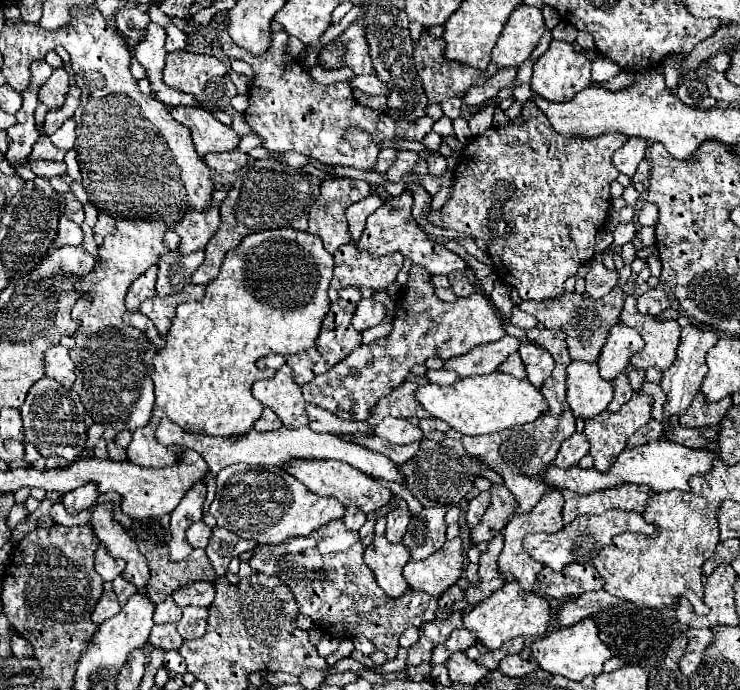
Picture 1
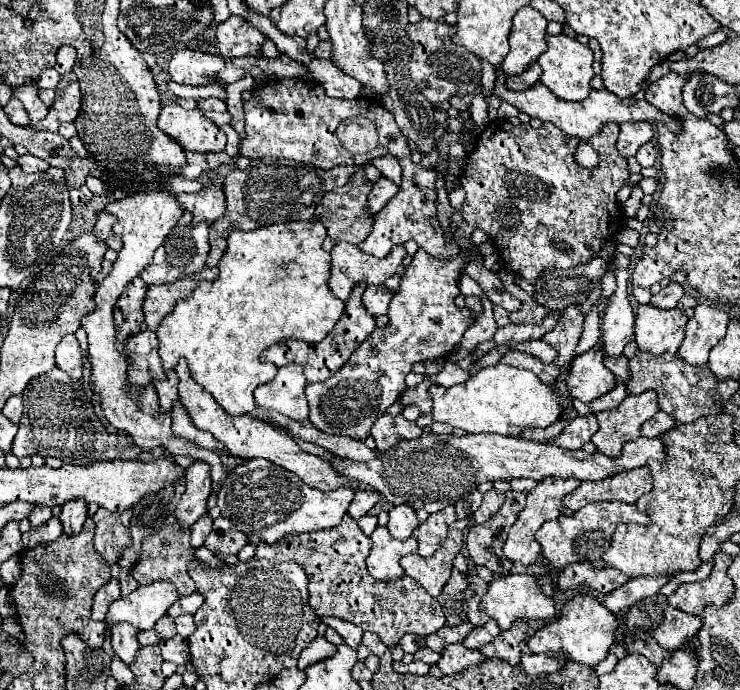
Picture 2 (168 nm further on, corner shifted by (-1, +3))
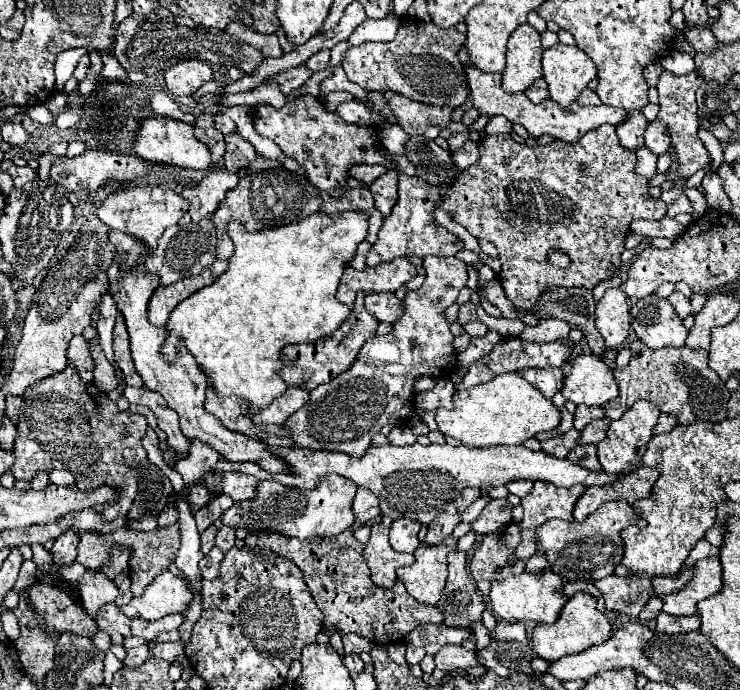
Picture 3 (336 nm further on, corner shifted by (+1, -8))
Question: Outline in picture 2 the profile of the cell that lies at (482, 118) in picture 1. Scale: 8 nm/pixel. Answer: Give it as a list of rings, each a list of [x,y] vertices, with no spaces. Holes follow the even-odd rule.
[[[497,71],[497,79],[495,79],[495,87],[491,93],[481,91],[477,97],[473,97],[471,101],[471,119],[475,119],[477,125],[485,125],[488,122],[489,105],[487,105],[487,97],[499,97],[501,101],[507,101],[511,105],[515,105],[519,111],[527,113],[529,117],[537,117],[541,121],[549,121],[555,127],[559,127],[563,133],[579,137],[579,139],[589,139],[591,135],[597,135],[601,131],[601,127],[609,121],[615,123],[625,123],[625,121],[663,121],[673,133],[679,133],[679,123],[671,117],[667,117],[665,113],[661,113],[659,109],[655,109],[651,103],[647,101],[639,101],[639,99],[619,99],[613,93],[609,93],[607,89],[601,91],[591,91],[587,99],[579,101],[579,103],[567,103],[567,101],[559,101],[543,83],[527,89],[527,91],[511,91],[505,85],[507,75],[503,71]]]

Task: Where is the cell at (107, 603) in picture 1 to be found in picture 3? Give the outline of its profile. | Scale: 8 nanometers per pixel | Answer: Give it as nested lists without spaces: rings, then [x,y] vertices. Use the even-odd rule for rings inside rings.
[[[85,570],[85,574],[79,580],[79,592],[81,592],[81,604],[85,606],[87,614],[97,620],[97,612],[109,604],[115,602],[119,590],[113,580],[109,580],[101,570]]]

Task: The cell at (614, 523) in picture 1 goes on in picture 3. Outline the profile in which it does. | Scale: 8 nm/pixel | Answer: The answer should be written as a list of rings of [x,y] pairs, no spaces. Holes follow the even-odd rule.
[[[609,502],[593,512],[585,522],[573,524],[565,520],[549,520],[537,528],[537,538],[543,544],[545,556],[551,562],[551,570],[559,576],[567,576],[571,582],[583,576],[587,578],[605,578],[613,574],[613,568],[621,562],[623,556],[623,540],[619,532],[630,525],[640,528],[647,523],[639,516],[635,516],[633,508],[627,502]]]

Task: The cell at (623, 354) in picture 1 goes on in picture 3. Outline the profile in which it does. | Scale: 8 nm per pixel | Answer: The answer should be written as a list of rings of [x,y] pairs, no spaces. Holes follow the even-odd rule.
[[[611,288],[597,302],[595,326],[601,332],[607,348],[621,348],[629,338],[631,316],[625,292],[621,288]]]

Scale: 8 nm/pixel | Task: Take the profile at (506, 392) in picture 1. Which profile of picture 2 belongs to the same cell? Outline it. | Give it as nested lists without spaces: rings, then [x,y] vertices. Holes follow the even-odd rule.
[[[497,363],[495,367],[481,369],[463,385],[429,389],[433,399],[433,419],[449,423],[467,433],[499,433],[499,435],[519,435],[529,427],[549,427],[561,417],[561,405],[557,397],[541,383],[535,373]]]

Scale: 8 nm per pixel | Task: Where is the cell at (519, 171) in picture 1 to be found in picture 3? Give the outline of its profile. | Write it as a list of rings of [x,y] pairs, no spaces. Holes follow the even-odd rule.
[[[603,124],[601,128],[587,132],[585,136],[581,136],[581,140],[577,140],[577,144],[565,144],[563,140],[553,140],[547,146],[527,146],[527,144],[519,144],[513,140],[511,134],[495,134],[495,136],[485,136],[479,142],[479,160],[477,164],[469,166],[467,170],[461,172],[461,176],[451,184],[451,190],[445,198],[445,202],[441,204],[441,208],[447,214],[453,214],[453,220],[459,222],[461,226],[465,226],[477,240],[489,240],[495,244],[497,252],[499,252],[499,260],[501,260],[501,272],[499,278],[503,282],[505,294],[507,298],[519,306],[521,310],[531,310],[535,306],[535,288],[541,290],[547,284],[557,284],[557,286],[585,286],[585,288],[595,288],[601,280],[605,280],[609,274],[609,266],[621,266],[621,252],[623,252],[623,242],[629,234],[629,224],[635,218],[643,218],[643,220],[661,220],[667,214],[667,204],[661,200],[653,200],[649,198],[647,192],[647,178],[639,178],[633,174],[633,166],[635,166],[635,152],[625,152],[619,144],[619,138],[615,134],[613,124]],[[549,248],[559,248],[559,250],[567,250],[567,254],[571,256],[571,266],[569,268],[555,268],[547,262],[547,250]]]

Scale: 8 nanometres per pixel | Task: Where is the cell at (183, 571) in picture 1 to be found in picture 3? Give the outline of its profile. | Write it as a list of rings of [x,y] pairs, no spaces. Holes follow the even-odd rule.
[[[167,526],[167,528],[157,528],[151,532],[133,532],[129,528],[119,528],[117,532],[111,534],[115,544],[121,544],[125,548],[131,550],[131,592],[133,596],[141,596],[145,586],[151,584],[163,570],[167,570],[167,566],[175,560],[177,550],[181,546],[181,534],[179,534],[179,526]]]

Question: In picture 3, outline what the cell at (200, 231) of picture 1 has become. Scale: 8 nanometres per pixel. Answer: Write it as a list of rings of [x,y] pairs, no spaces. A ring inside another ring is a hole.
[[[211,172],[205,180],[195,188],[185,188],[183,198],[189,200],[189,216],[193,222],[201,222],[203,218],[211,218],[225,198],[225,194],[237,186],[239,174],[231,172]]]

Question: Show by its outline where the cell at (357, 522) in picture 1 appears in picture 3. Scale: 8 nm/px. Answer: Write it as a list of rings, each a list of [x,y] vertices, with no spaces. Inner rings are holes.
[[[359,488],[355,502],[353,502],[353,514],[355,514],[355,522],[357,524],[365,524],[371,522],[375,518],[379,518],[379,502],[377,496],[373,496],[373,492]]]

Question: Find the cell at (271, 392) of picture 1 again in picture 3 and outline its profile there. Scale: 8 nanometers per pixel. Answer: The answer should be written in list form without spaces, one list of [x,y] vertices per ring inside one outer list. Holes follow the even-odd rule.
[[[287,388],[281,396],[277,396],[267,408],[257,412],[251,420],[261,426],[285,426],[287,420],[309,402],[309,392],[303,388]]]

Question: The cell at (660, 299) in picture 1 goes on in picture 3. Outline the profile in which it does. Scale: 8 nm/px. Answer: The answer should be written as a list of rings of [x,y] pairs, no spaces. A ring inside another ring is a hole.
[[[673,292],[667,300],[671,302],[671,306],[675,308],[675,312],[677,312],[677,316],[679,316],[679,318],[685,318],[685,316],[689,316],[689,314],[691,314],[689,298],[685,298],[681,292]]]

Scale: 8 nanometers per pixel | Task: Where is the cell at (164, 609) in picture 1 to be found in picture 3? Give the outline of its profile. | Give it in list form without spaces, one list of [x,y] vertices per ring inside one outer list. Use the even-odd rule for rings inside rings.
[[[181,640],[179,642],[159,642],[151,648],[151,654],[155,658],[163,658],[167,662],[173,662],[175,656],[183,654],[183,642]]]

